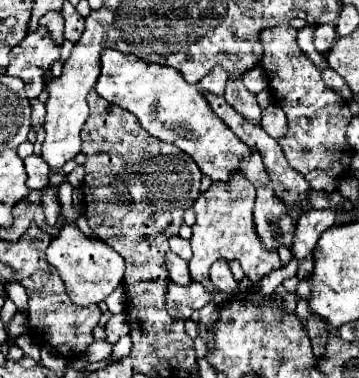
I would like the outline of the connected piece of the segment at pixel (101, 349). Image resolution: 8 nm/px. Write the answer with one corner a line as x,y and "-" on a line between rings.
98,339
88,347
88,353
84,355
88,361
102,361
112,353
112,343
108,343
106,339

